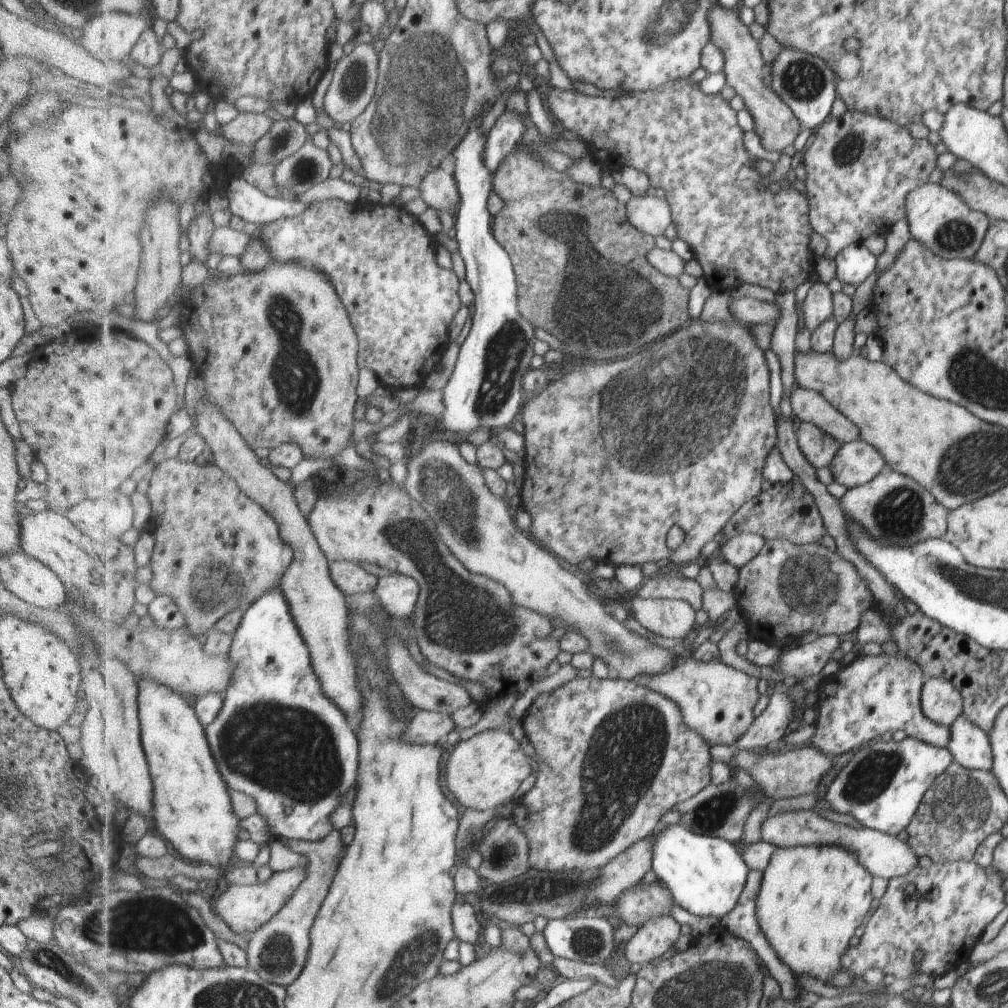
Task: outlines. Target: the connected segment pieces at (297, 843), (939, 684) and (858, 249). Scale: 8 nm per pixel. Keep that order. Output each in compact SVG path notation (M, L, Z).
M336 829L327 838L317 842L288 839L287 846L291 852L304 855L306 861L309 862L305 870L306 879L291 900L267 924L264 924L251 936L247 949L249 968L256 970L267 982L286 987L301 976L301 972L307 964L315 919L348 851L342 832Z
M939 677L924 679L920 709L934 723L946 727L961 712L961 698L949 681Z
M861 242L844 246L833 258L836 278L843 285L856 287L873 272L876 258Z

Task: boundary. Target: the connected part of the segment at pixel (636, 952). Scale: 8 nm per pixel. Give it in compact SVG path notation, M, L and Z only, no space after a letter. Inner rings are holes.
M655 917L637 931L623 952L631 963L644 966L656 962L659 956L674 948L681 935L682 924L676 918Z

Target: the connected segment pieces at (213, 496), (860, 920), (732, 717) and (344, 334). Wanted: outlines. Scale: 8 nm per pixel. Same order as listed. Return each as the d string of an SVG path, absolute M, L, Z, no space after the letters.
M181 457L165 459L156 465L152 471L148 490L145 493L152 504L151 516L157 522L157 528L153 533L155 545L151 553L151 561L149 562L153 574L150 583L151 589L156 596L167 595L179 604L180 610L187 616L188 629L198 639L208 639L212 630L217 630L217 625L233 611L241 609L243 612L246 612L249 606L253 605L261 597L273 591L278 585L281 586L285 573L288 572L295 558L293 547L282 538L280 523L264 509L261 503L246 495L240 486L233 479L230 479L216 464L203 466L193 462L185 462Z
M809 845L794 847L775 847L769 857L767 866L764 870L764 879L759 898L757 899L757 916L764 932L767 942L775 951L777 958L787 965L787 968L794 974L810 974L811 976L821 980L825 984L825 980L837 974L840 968L840 958L844 956L844 950L849 948L848 942L850 938L857 932L859 926L863 926L869 910L869 902L871 902L871 893L869 892L869 884L871 884L871 873L858 861L858 858L851 851L848 851L841 845Z
M691 654L681 655L664 673L639 675L637 682L660 692L676 702L684 714L685 724L697 731L709 745L726 744L736 750L737 742L744 737L756 721L755 706L761 702L761 678L754 678L749 670L737 670L719 658L699 661Z
M272 260L272 262L271 262L271 264L269 264L269 266L267 266L267 267L265 267L265 268L264 268L264 269L263 269L263 270L260 270L260 271L251 271L251 272L250 272L250 273L247 273L247 272L245 272L245 270L244 270L244 272L243 272L243 273L239 273L239 274L236 274L236 275L233 275L233 276L228 276L228 277L215 277L215 274L214 274L214 273L213 273L213 272L212 272L212 273L211 273L211 274L210 274L210 276L209 276L209 277L207 277L207 278L206 278L206 279L205 279L205 282L204 282L204 283L203 283L203 284L200 284L200 285L199 285L199 286L198 286L198 287L195 287L195 288L194 288L194 289L191 289L191 290L190 290L190 291L183 291L183 284L181 284L181 288L179 288L179 290L177 290L177 294L175 294L175 296L173 296L173 298L171 298L171 301L170 301L170 304L171 304L171 309L175 309L175 310L176 310L176 311L178 311L178 312L179 312L179 314L180 314L180 315L179 315L179 317L180 317L180 316L181 316L181 315L182 315L182 314L183 314L183 318L185 318L185 324L184 324L184 329L181 329L181 328L180 328L180 327L179 327L179 329L180 329L180 330L182 330L182 331L183 331L183 335L184 335L184 338L185 338L185 339L186 339L186 345L187 345L187 346L188 346L188 355L190 355L190 354L191 354L191 355L192 355L192 356L193 356L193 360L195 360L195 365L194 365L194 367L195 367L195 368L196 368L196 369L197 369L197 370L198 370L198 374L199 374L199 375L200 375L200 374L202 374L202 376L203 376L203 379L204 379L204 384L205 384L205 388L204 388L204 396L203 396L203 398L201 398L201 400L200 400L200 402L203 402L203 400L207 400L207 401L208 401L208 402L209 402L209 403L212 403L212 404L213 404L213 405L217 405L217 406L218 406L218 407L219 407L219 408L220 408L220 411L221 411L221 412L222 412L222 413L223 413L223 414L224 414L224 415L225 415L225 416L226 416L226 417L227 417L227 418L228 418L228 419L229 419L229 420L230 420L230 421L231 421L231 422L232 422L232 423L233 423L233 424L234 424L234 425L235 425L235 428L236 428L236 429L237 429L237 430L238 430L238 431L239 431L239 434L241 434L241 436L242 436L242 437L243 437L243 438L244 438L244 439L245 439L245 440L246 440L246 441L247 441L247 444L248 444L248 445L249 445L249 446L250 446L250 447L251 447L251 448L252 448L252 449L253 449L253 450L257 450L257 448L259 448L259 447L260 447L260 446L265 446L265 447L267 447L267 448L269 448L269 449L270 449L270 450L272 450L272 449L273 449L273 448L275 448L275 447L276 447L276 446L279 446L279 445L280 445L280 444L283 444L283 443L288 443L288 442L294 442L294 443L297 443L297 444L300 444L300 445L301 445L301 448L302 448L302 449L303 449L303 450L304 450L304 454L305 454L305 456L306 456L306 458L307 458L307 459L308 459L308 458L319 458L319 457L324 457L324 458L328 458L328 457L332 457L332 456L335 456L335 454L339 454L339 452L341 452L341 450L343 450L343 448L347 448L347 446L355 446L355 445L353 445L353 444L352 444L352 443L351 443L351 434L353 434L353 424L355 424L355 416L353 416L353 412L355 412L355 402L357 402L357 401L358 401L358 398L359 398L359 396L358 396L358 394L357 394L357 387L358 387L358 380L359 380L359 379L360 379L360 369L361 369L361 368L360 368L360 366L359 366L359 358L360 358L360 340L359 340L359 336L358 336L358 334L357 334L357 331L356 331L356 328L355 328L355 327L354 327L354 326L353 326L353 323L352 323L352 320L351 320L351 318L350 318L350 314L349 314L349 313L348 313L348 310L347 310L347 308L346 308L346 306L345 306L345 305L344 305L344 302L343 302L343 301L342 301L342 298L339 298L339 293L338 293L338 292L337 292L337 289L336 289L336 286L335 286L335 285L334 285L334 282L333 282L333 281L332 281L332 278L331 278L331 277L330 277L330 276L329 276L329 275L326 275L326 274L325 274L325 273L324 273L324 272L323 272L323 271L318 271L318 270L317 270L317 269L316 269L316 268L315 268L315 267L310 267L310 266L307 266L307 265L302 265L302 264L301 264L301 263L300 263L300 262L299 262L299 261L289 261L289 262L283 262L283 261L280 261L280 260L276 260L276 261L275 261L275 260Z

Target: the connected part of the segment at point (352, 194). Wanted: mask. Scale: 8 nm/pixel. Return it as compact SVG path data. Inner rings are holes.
M327 178L325 182L309 188L307 192L295 195L299 201L312 204L327 199L339 199L345 203L357 200L360 188L339 178Z

